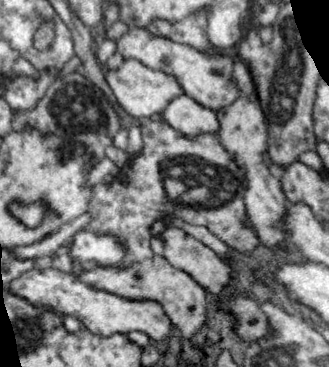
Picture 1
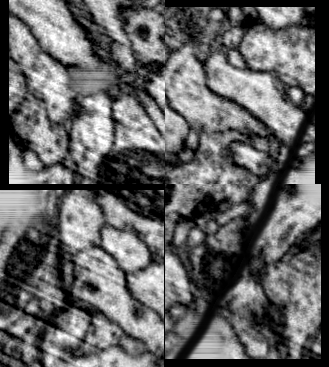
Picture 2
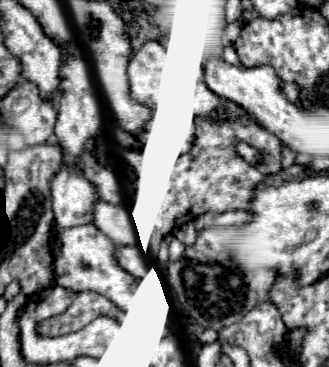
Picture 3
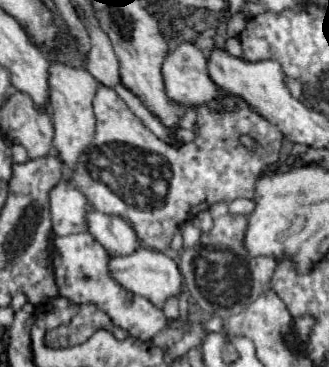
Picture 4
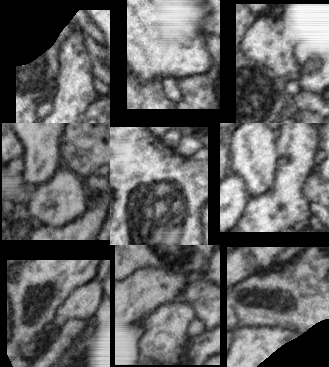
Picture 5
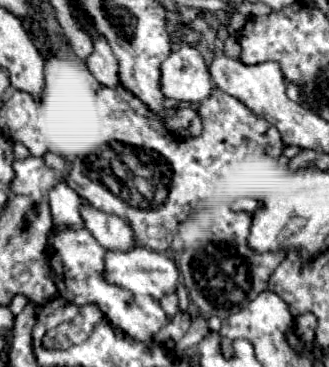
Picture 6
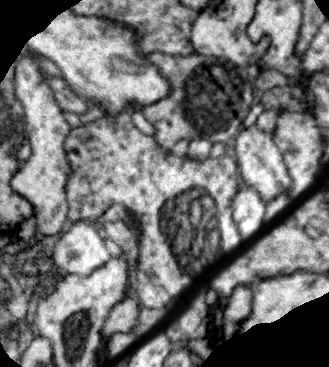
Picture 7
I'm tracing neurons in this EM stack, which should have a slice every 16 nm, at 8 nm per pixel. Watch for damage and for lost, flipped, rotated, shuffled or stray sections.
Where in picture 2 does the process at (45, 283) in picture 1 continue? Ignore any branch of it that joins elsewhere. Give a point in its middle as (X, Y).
(263, 94)

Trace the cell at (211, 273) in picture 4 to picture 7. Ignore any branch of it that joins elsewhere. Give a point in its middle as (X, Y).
(210, 93)

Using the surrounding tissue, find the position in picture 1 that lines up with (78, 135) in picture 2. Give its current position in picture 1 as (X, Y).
(278, 201)

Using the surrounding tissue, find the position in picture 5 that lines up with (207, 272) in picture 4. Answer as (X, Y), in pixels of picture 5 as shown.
(247, 114)

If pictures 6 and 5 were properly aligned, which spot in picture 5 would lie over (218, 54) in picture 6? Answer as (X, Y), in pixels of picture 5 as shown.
(26, 178)

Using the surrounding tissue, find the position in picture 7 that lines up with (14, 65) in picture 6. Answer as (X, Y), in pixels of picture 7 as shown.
(155, 361)

